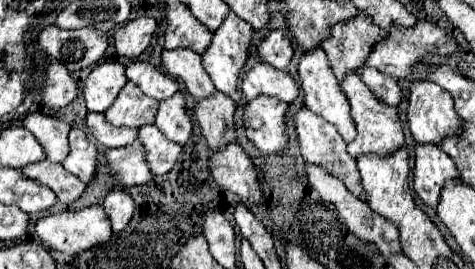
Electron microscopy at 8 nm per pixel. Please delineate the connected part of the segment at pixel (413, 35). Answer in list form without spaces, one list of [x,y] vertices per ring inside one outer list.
[[[420,20],[412,28],[392,26],[386,32],[386,36],[372,46],[370,54],[364,58],[364,66],[376,68],[378,72],[388,74],[388,76],[394,76],[394,78],[404,78],[410,72],[410,66],[412,64],[416,64],[420,60],[428,60],[424,56],[430,56],[430,54],[456,54],[456,52],[458,52],[458,46],[456,46],[454,38],[446,30],[438,28],[432,22]]]

